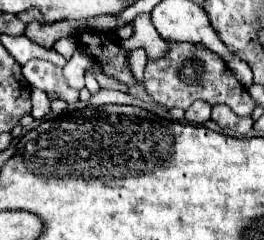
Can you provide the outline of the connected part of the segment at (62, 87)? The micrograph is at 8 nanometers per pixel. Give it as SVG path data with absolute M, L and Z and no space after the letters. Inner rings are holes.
M32 59L22 67L22 71L24 71L26 81L34 89L40 89L44 93L58 93L60 99L64 99L68 105L74 105L78 101L78 91L70 89L64 83L60 67L42 59Z

